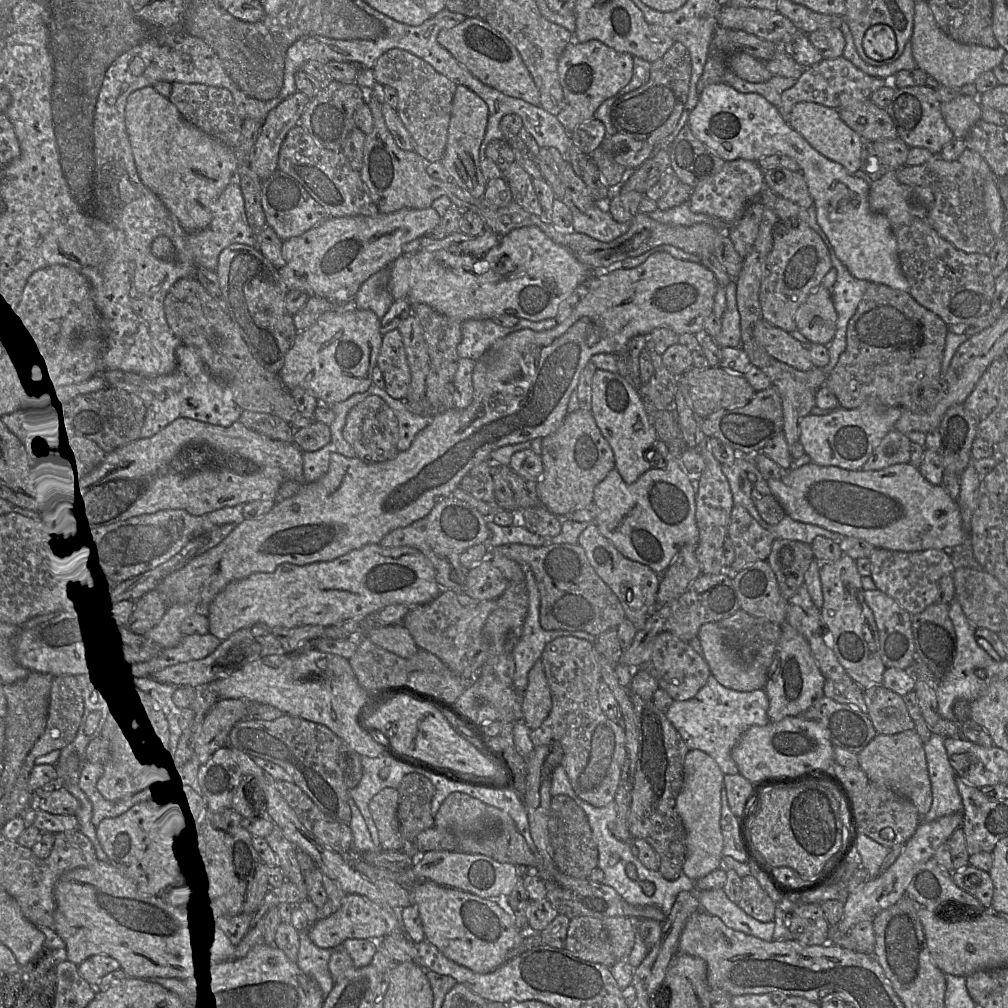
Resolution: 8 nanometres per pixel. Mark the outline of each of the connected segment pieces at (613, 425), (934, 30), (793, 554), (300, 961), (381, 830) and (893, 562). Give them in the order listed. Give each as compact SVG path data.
M597 369L592 378L590 411L613 451L614 468L618 470L626 484L633 484L643 473L652 468L646 459L646 453L658 440L637 388L618 373Z
M925 1L915 3L914 26L910 44L917 68L925 71L937 85L957 89L974 83L982 73L992 71L996 66L1001 65L1006 54L1006 51L1001 47L990 49L954 41L939 28L928 3Z
M775 539L766 561L774 571L780 592L785 599L788 600L804 585L804 575L814 560L810 544Z
M308 929L299 931L299 942L297 964L304 973L318 983L325 1000L335 985L329 970L329 960L333 949L315 945L309 938Z
M387 787L377 793L369 803L382 850L400 851L406 846L398 821L398 801L398 790Z
M874 549L868 559L871 564L870 577L876 589L896 600L911 616L937 603L940 579L946 575L952 576L956 569L947 551L944 550L901 552Z

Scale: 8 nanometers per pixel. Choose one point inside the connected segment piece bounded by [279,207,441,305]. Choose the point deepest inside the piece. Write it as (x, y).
(331, 260)

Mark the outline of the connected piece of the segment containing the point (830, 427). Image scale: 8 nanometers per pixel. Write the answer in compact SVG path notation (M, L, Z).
M863 403L860 407L847 410L841 407L826 415L808 414L799 421L799 442L811 462L820 466L836 466L846 470L862 470L873 449L887 433L895 430L895 423L901 416L901 409L884 406L881 403Z

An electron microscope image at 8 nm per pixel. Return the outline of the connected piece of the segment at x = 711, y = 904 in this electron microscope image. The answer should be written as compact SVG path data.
M724 890L696 892L701 909L710 915L720 918L730 929L754 936L765 942L774 941L777 921L760 922L747 915L737 904L734 904Z

